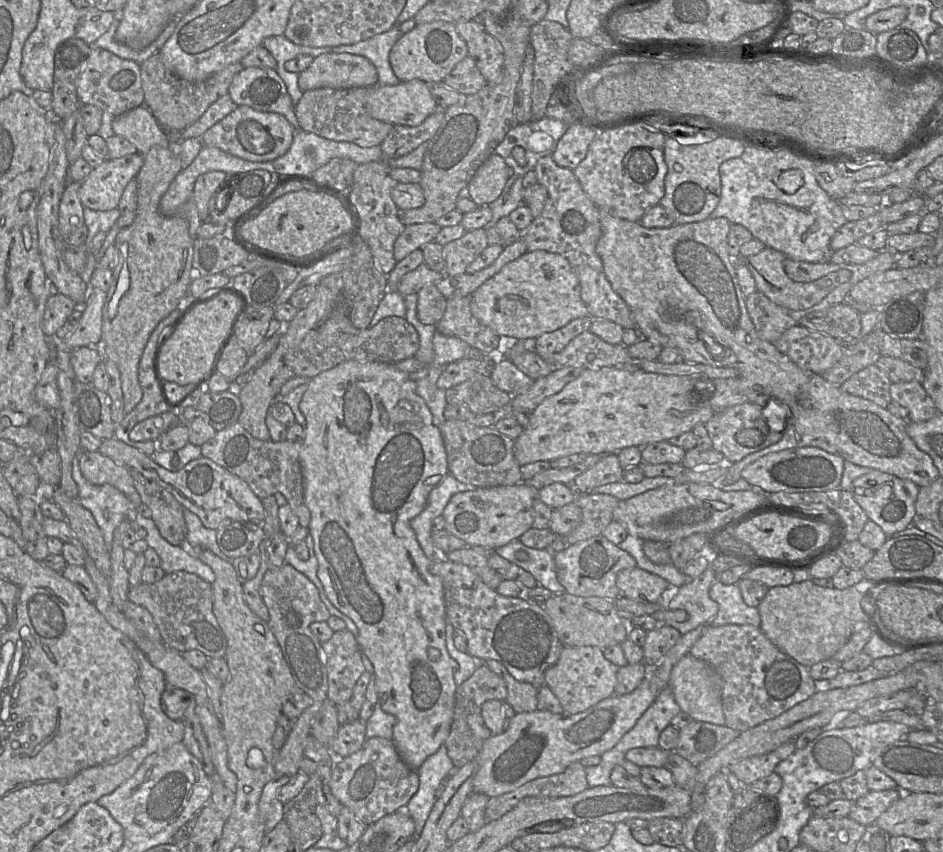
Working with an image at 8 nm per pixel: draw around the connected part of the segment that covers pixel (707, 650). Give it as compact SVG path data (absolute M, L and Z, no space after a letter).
M706 626L689 654L708 663L722 677L725 725L739 732L779 716L816 692L809 667L781 651L760 627Z

